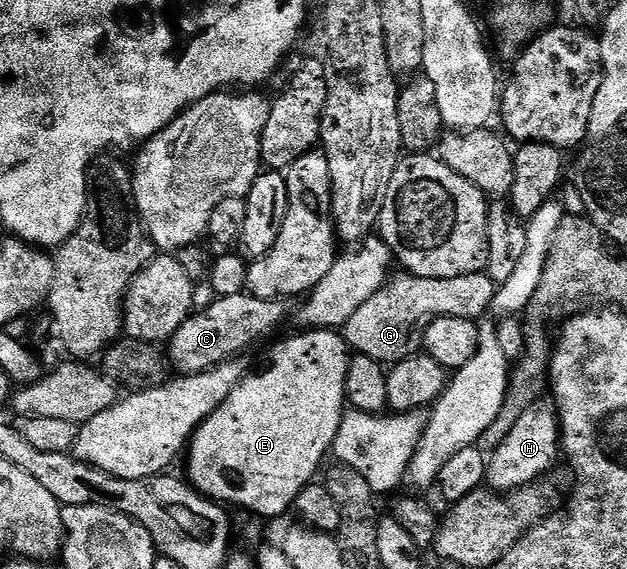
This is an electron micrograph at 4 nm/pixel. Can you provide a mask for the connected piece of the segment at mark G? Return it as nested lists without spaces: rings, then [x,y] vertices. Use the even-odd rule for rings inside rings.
[[[406,271],[400,274],[400,277],[392,276],[381,291],[373,295],[373,299],[365,299],[365,303],[361,303],[361,307],[357,307],[357,311],[353,311],[341,326],[341,336],[347,342],[348,350],[360,357],[394,363],[418,354],[423,344],[423,333],[435,320],[452,317],[478,322],[479,316],[490,310],[497,288],[496,282],[486,272],[457,275],[453,279],[413,277]]]

